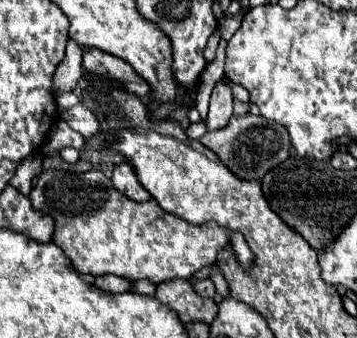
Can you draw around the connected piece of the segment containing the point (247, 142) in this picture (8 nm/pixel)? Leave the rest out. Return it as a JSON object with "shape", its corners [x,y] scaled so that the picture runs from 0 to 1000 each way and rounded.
{"shape":[[[681,337],[681,343],[647,343],[641,367],[602,391],[574,391],[563,420],[591,438],[630,491],[681,533],[725,533],[731,515],[754,509],[765,491],[798,479],[810,467],[815,414],[798,373],[776,361],[754,361],[737,343],[714,337]]]}

